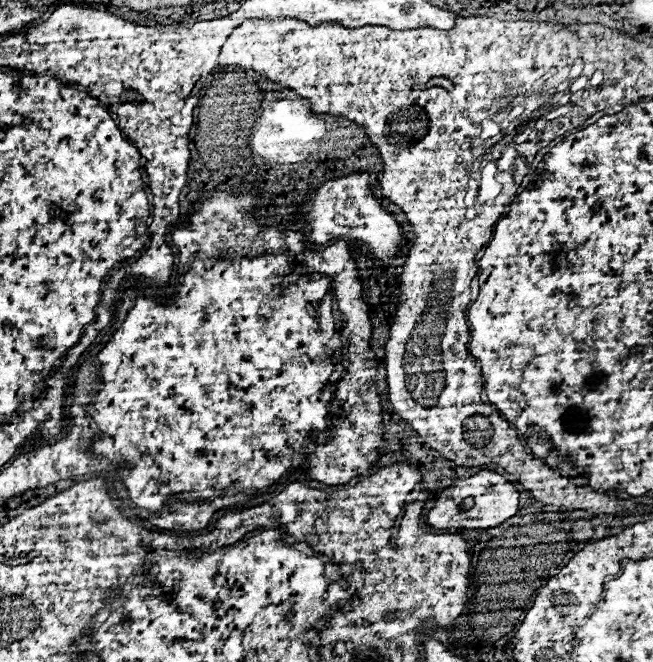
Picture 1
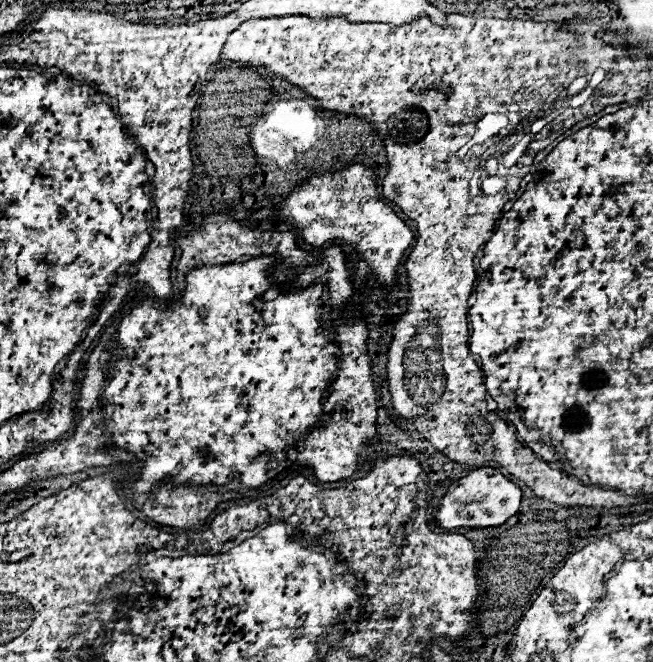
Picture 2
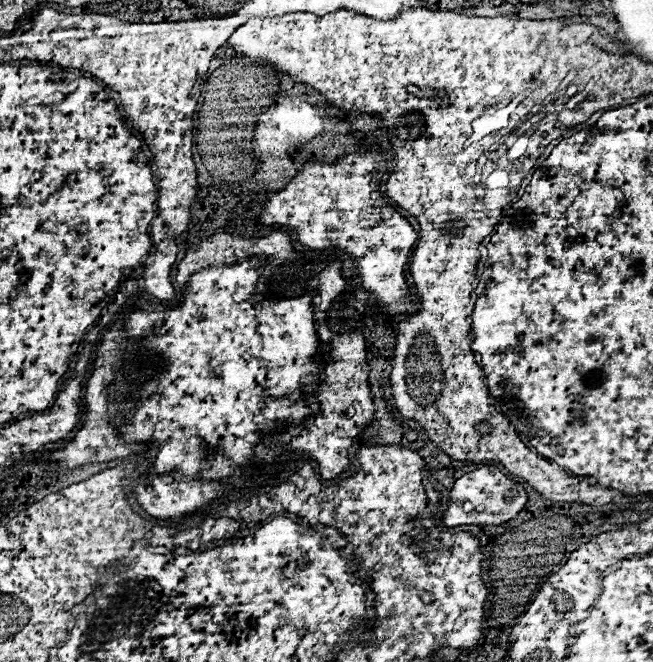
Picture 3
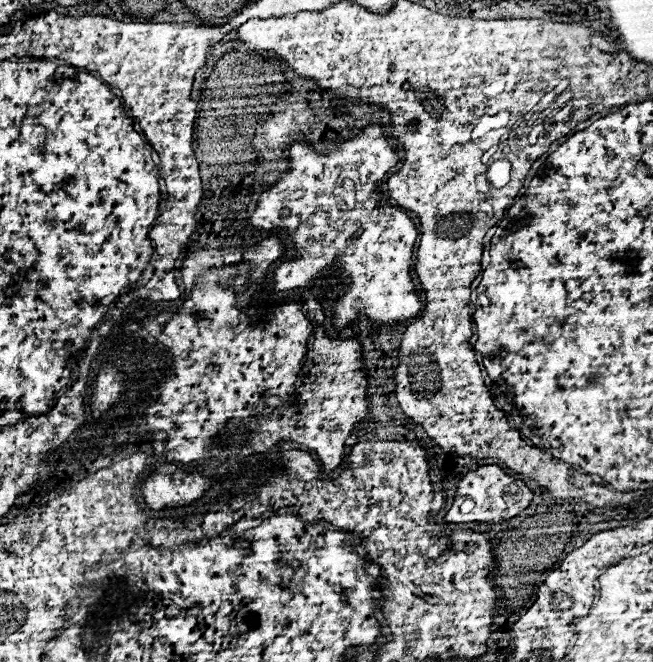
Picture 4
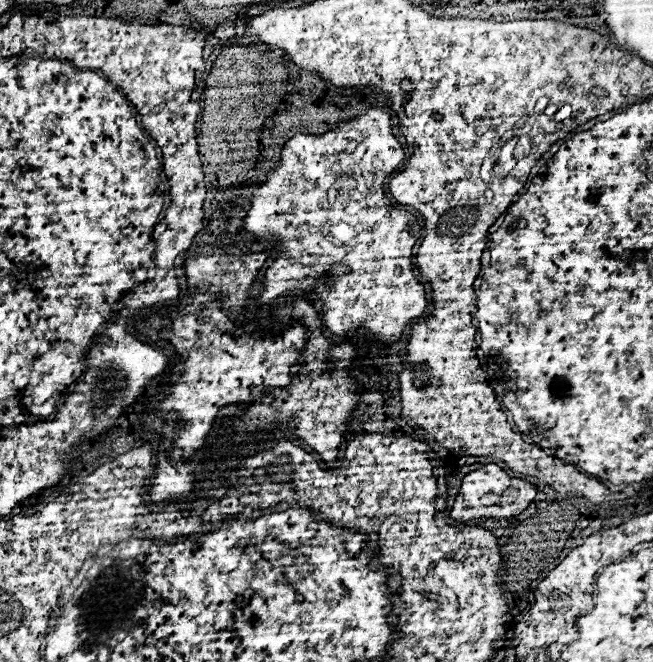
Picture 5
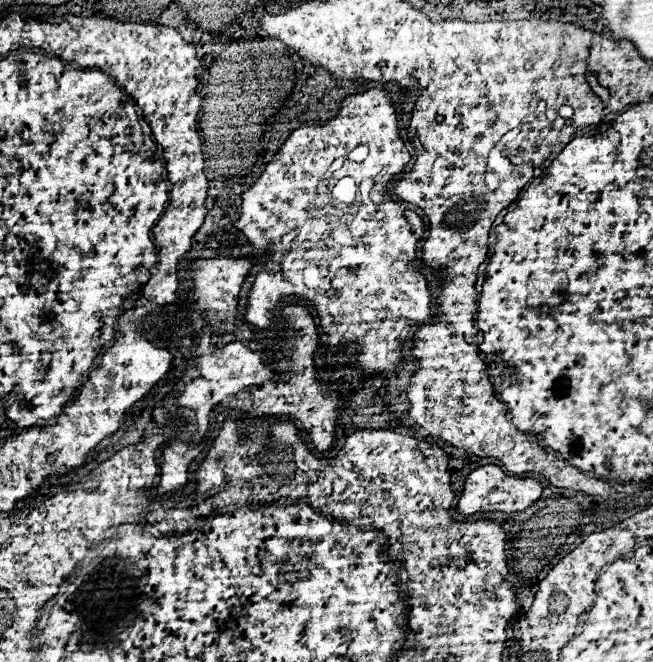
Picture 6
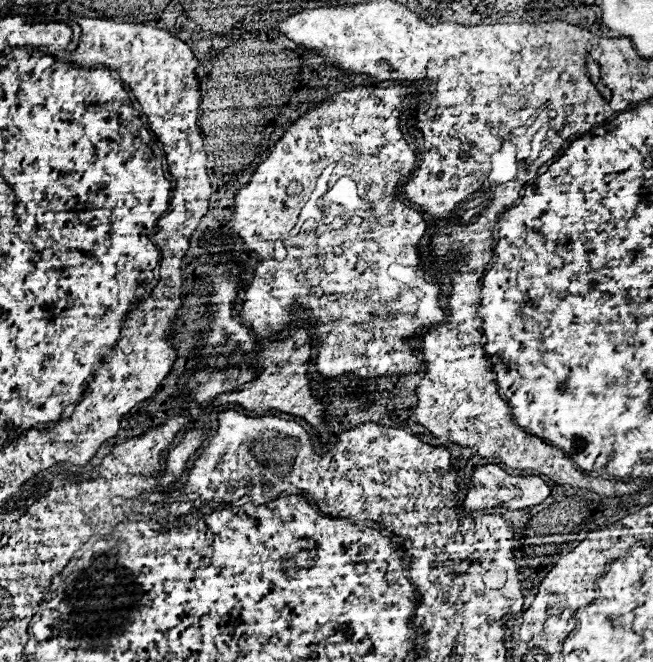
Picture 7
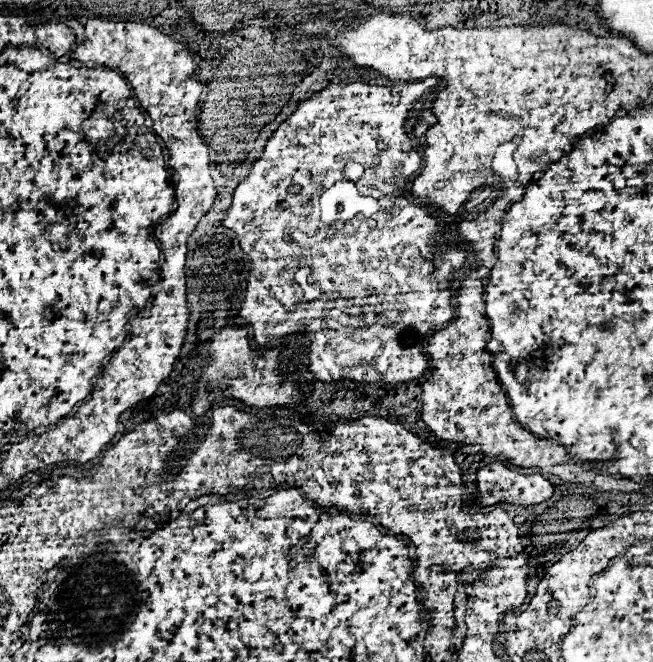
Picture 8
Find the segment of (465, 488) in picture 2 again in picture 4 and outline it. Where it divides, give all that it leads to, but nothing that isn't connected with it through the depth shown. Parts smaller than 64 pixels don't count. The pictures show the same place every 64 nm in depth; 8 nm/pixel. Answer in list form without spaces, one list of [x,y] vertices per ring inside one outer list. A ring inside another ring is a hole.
[[[498,464],[480,466],[474,472],[468,472],[460,480],[456,488],[454,504],[446,514],[446,522],[456,522],[456,524],[460,522],[502,522],[502,520],[518,516],[524,508],[528,508],[532,498],[534,498],[532,490],[522,480],[516,480],[504,474],[504,470]]]

